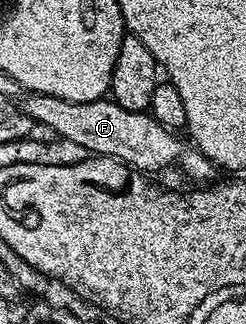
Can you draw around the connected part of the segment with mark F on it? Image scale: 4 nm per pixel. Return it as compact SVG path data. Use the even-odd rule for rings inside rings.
M31 92L23 95L23 102L22 111L26 117L32 119L33 123L40 125L41 122L48 129L45 131L51 132L55 137L75 140L77 144L82 144L82 148L88 150L89 155L116 158L120 162L125 162L127 166L134 166L136 169L145 172L153 172L152 170L163 172L168 167L175 167L178 164L193 183L200 182L199 184L208 184L217 177L215 174L218 173L218 167L215 162L210 161L201 150L189 148L186 142L186 147L184 147L184 142L180 139L181 135L166 129L162 124L158 124L158 120L154 120L151 113L127 110L111 100L71 102L70 100L62 100L58 96L33 94Z

